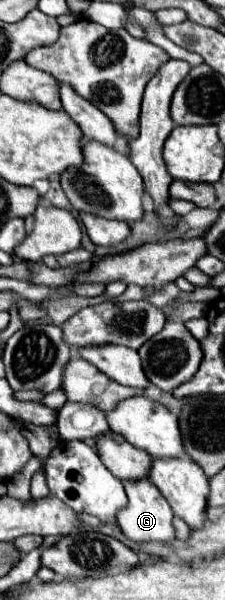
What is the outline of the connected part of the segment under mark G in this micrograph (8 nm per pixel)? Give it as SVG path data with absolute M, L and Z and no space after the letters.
M147 479L147 481L123 481L125 493L129 497L127 507L117 515L117 525L121 527L123 537L127 537L133 543L171 543L175 541L175 527L173 527L173 511L169 509L169 503L165 497L161 497L161 491Z

